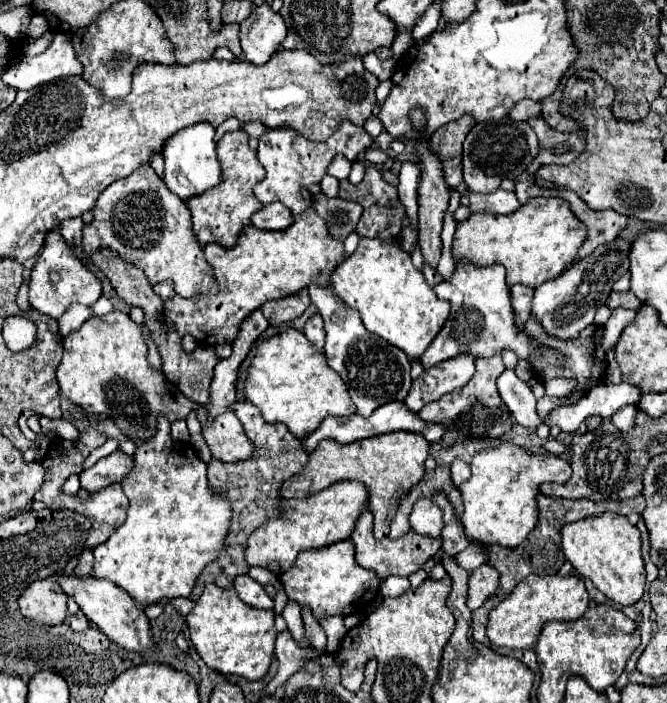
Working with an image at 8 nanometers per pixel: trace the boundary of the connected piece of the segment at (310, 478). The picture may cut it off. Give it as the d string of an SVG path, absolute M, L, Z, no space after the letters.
M392 432L360 442L350 442L348 446L324 440L308 454L308 466L304 466L296 478L290 478L284 482L284 486L280 486L280 494L282 498L306 498L338 480L362 482L370 494L368 510L374 514L374 538L384 538L388 536L390 522L396 514L396 504L424 476L428 446L430 444L424 440L424 436L414 432Z

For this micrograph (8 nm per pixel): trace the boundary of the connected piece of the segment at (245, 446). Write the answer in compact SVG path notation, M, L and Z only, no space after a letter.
M200 406L198 418L204 428L204 438L208 440L212 458L220 462L240 462L244 458L252 458L252 442L248 442L236 414L220 414L212 424L206 424L204 416L206 408Z

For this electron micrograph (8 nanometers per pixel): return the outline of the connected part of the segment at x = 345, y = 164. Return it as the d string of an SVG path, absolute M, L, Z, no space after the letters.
M336 156L336 158L330 162L328 172L330 172L330 174L336 174L338 180L344 180L344 178L348 178L348 174L350 174L350 162L348 162L344 156Z

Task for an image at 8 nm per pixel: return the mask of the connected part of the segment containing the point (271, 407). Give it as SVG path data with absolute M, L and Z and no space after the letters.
M286 328L282 334L264 338L248 368L244 384L246 402L254 404L266 422L282 422L288 430L304 440L328 416L350 416L356 406L348 396L342 378L326 364L322 352L310 346L300 330Z

